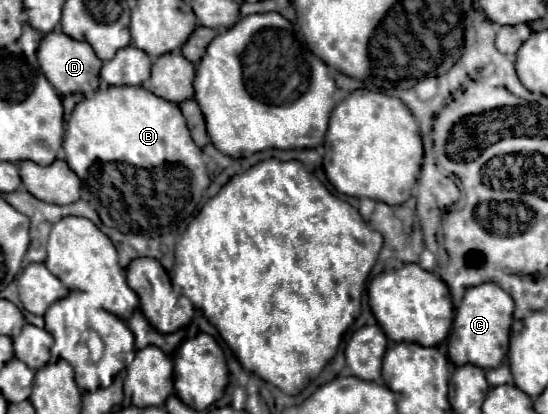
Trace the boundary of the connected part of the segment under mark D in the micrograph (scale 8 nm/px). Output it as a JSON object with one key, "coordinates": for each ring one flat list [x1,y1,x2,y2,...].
{"coordinates":[[50,32,42,38,38,48,38,64,44,76,50,80,50,84,62,94,74,94,74,92,88,92,94,88,94,78,100,80,100,68,102,60,94,54,90,44,78,42,62,32]]}

